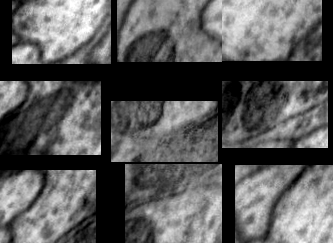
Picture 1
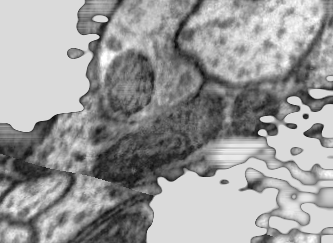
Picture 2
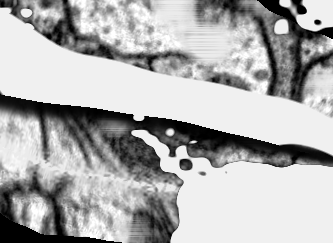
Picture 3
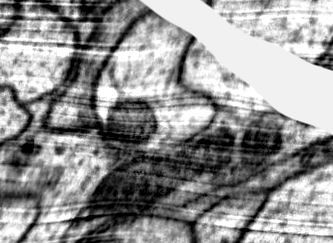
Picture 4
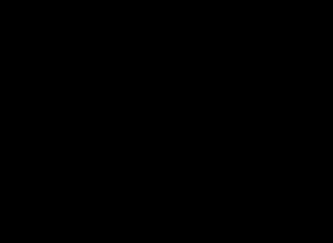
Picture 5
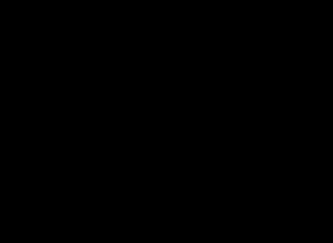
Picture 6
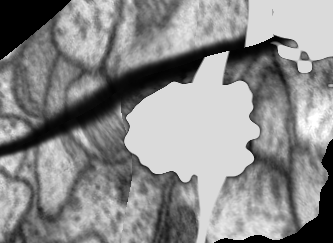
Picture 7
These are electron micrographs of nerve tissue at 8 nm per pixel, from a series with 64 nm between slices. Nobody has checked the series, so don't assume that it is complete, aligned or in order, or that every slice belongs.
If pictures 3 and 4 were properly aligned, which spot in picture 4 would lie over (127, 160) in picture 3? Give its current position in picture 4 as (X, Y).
(172, 186)

